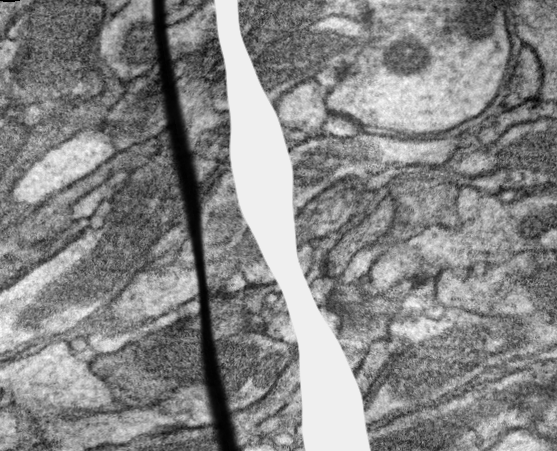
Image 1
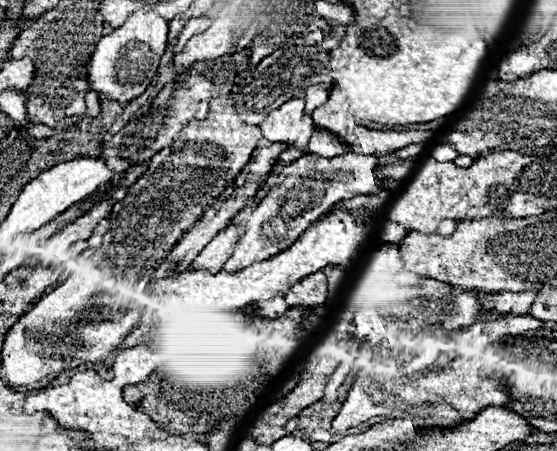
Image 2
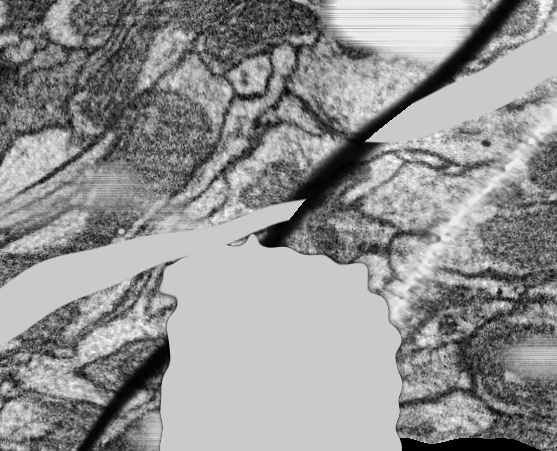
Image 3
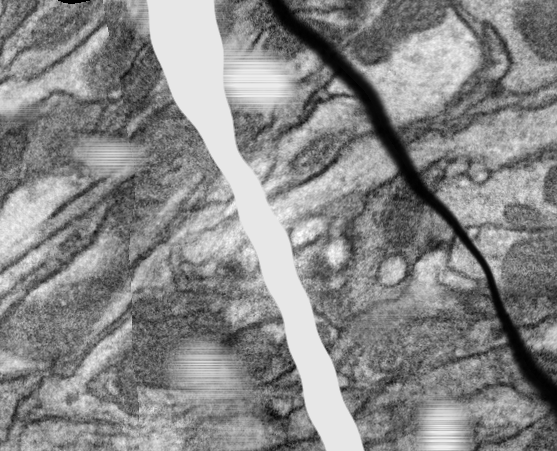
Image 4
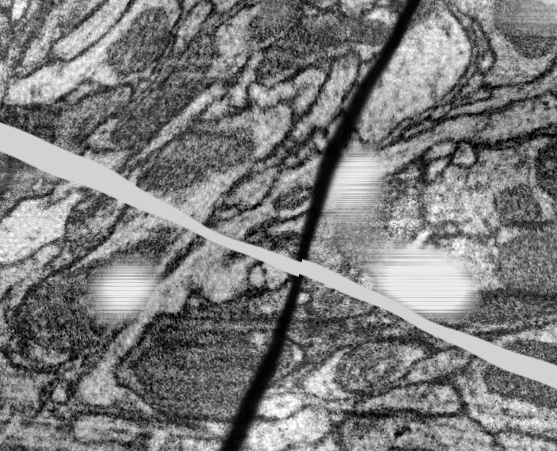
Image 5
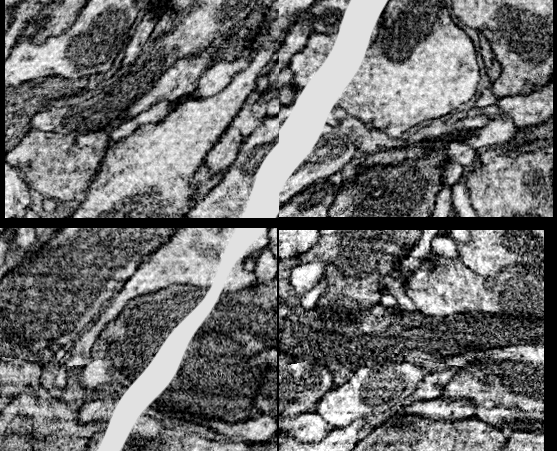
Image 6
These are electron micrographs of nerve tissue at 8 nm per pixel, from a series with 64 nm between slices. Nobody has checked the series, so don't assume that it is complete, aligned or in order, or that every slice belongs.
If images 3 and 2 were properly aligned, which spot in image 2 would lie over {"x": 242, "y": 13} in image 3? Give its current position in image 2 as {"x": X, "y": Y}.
{"x": 273, "y": 61}

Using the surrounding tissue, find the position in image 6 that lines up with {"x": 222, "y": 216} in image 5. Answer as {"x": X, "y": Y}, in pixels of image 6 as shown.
{"x": 190, "y": 201}

